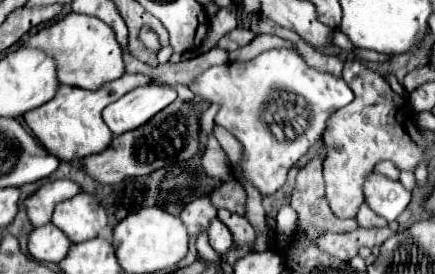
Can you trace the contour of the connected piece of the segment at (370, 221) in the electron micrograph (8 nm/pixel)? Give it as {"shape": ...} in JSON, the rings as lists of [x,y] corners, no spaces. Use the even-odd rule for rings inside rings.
{"shape":[[[366,203],[360,207],[356,221],[358,221],[358,227],[386,227],[388,225],[386,219],[378,217],[372,209],[366,209]]]}

